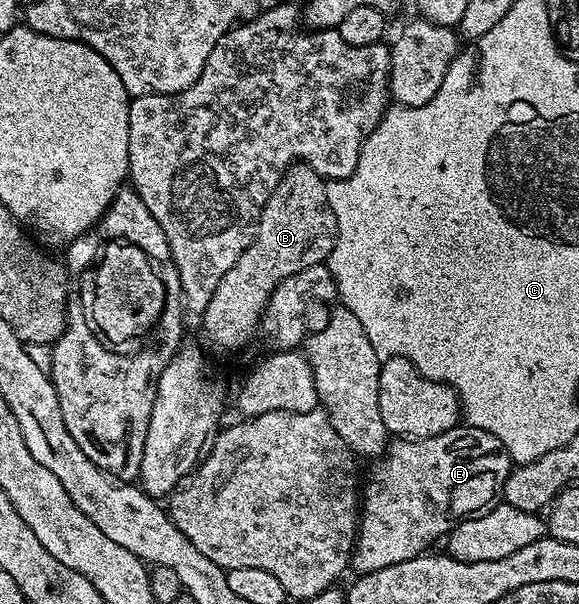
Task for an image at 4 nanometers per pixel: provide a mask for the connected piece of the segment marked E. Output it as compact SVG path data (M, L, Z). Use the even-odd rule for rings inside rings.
M461 423L455 429L442 431L433 437L389 440L384 456L375 462L362 485L362 508L356 534L356 548L350 562L357 574L382 571L394 563L406 563L421 556L427 545L449 534L460 521L474 518L493 507L501 496L514 462L504 450L504 444L490 431Z

